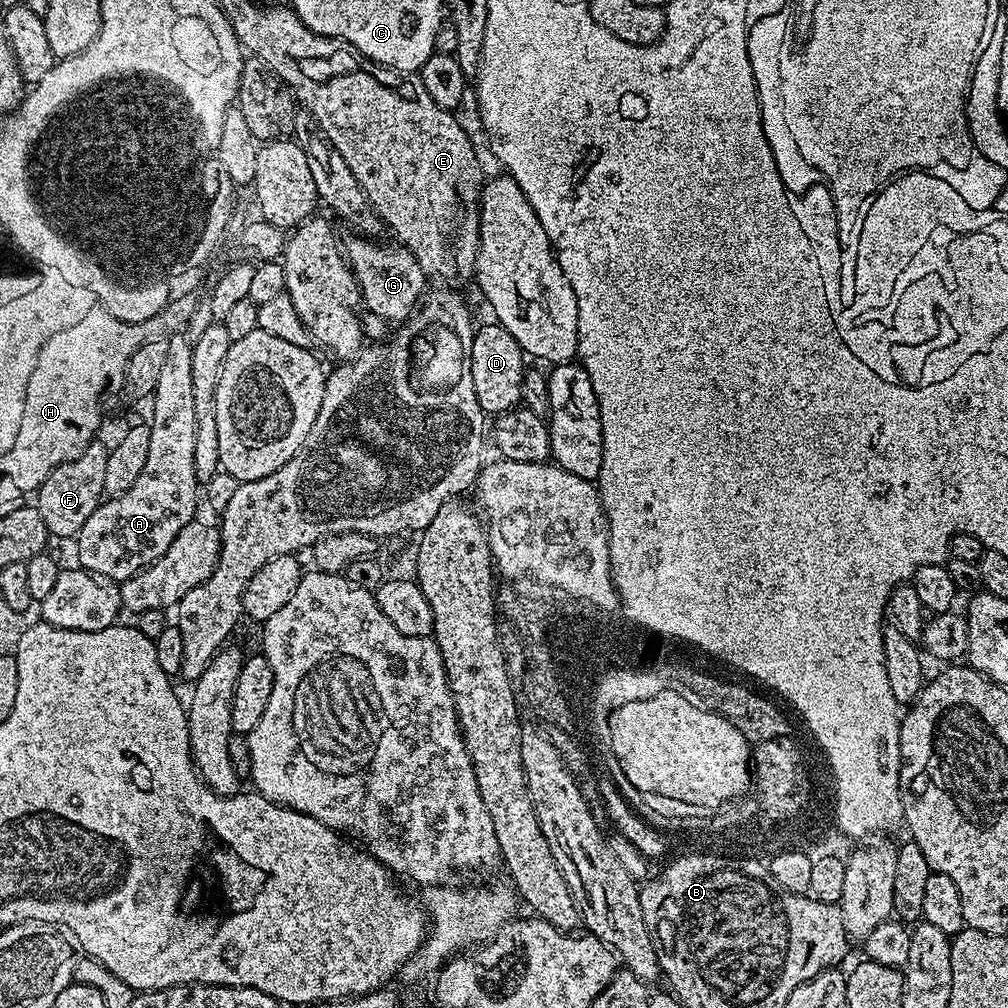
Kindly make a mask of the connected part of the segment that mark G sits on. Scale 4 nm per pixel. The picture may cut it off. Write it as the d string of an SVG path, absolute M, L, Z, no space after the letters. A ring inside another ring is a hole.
M352 234L348 241L343 241L342 251L360 287L363 307L368 307L378 319L389 320L392 326L396 326L407 320L423 301L426 295L426 277L409 248L379 248L376 243L375 239Z

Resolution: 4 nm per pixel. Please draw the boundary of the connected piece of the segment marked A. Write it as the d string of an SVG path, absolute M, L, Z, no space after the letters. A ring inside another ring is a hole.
M171 335L167 337L166 358L160 375L158 386L154 386L150 403L152 403L152 420L148 424L150 430L150 451L146 458L146 466L142 474L138 474L134 486L126 490L126 494L105 499L86 518L82 530L74 538L76 544L75 563L93 576L101 577L109 582L123 582L147 568L166 550L170 550L170 542L178 538L182 526L197 519L196 487L198 481L194 470L194 442L198 434L198 414L194 414L194 382L192 380L192 341L187 335Z

